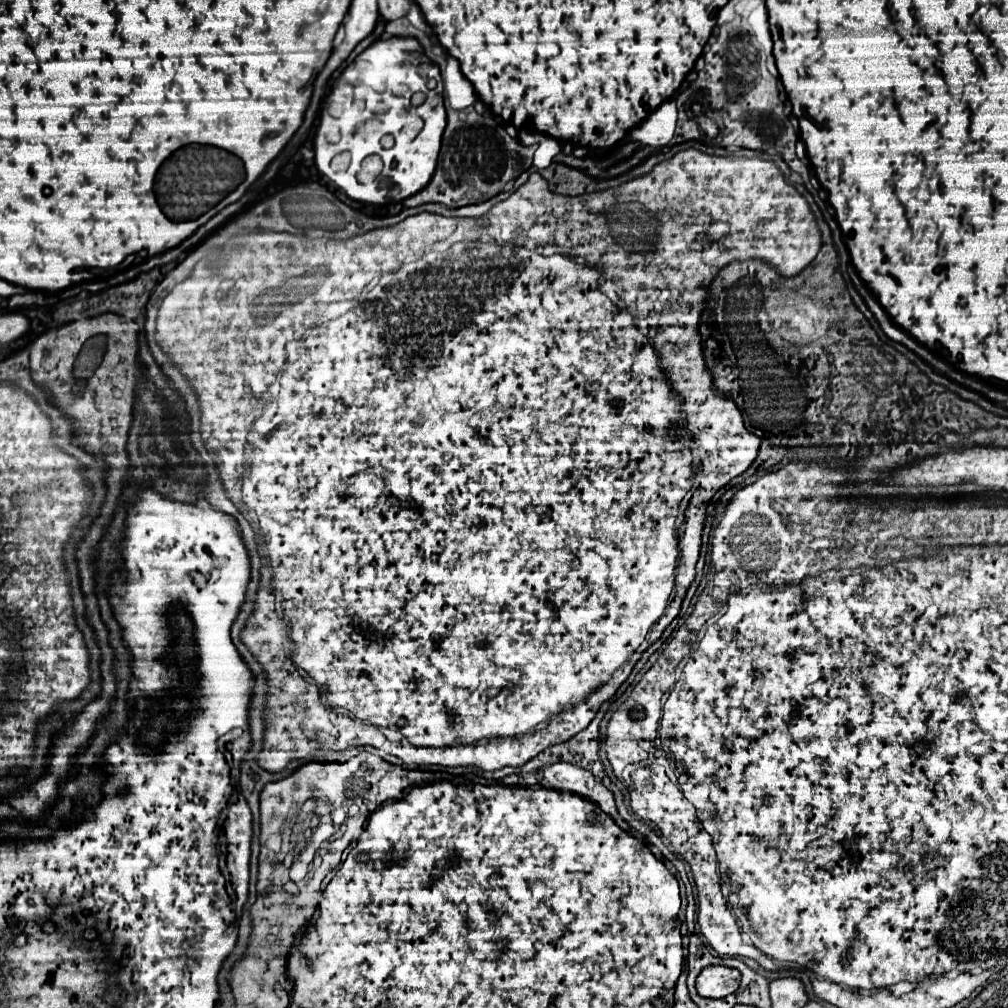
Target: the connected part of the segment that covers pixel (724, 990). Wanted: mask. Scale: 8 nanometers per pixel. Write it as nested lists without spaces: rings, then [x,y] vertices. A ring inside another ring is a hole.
[[[720,965],[704,967],[702,973],[696,979],[696,991],[700,997],[710,999],[722,999],[730,993],[734,993],[740,985],[740,971],[728,969]]]

